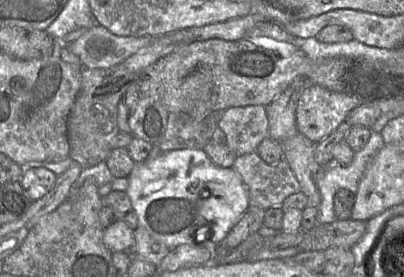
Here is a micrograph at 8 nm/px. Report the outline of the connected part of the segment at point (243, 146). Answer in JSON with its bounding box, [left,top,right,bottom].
[217,106,269,156]

